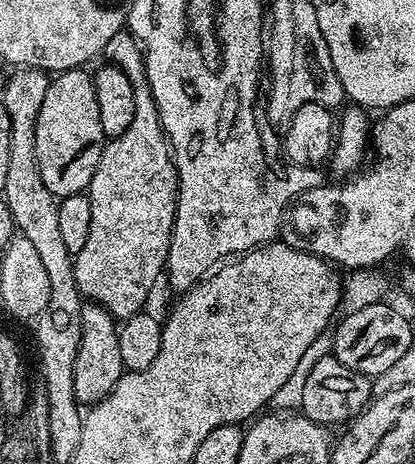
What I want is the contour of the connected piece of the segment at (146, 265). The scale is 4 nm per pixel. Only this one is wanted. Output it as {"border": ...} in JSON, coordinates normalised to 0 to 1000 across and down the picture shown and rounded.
{"border":[[[296,67],[260,84],[251,123],[267,140],[284,140],[323,190],[328,248],[299,291],[263,297],[246,317],[241,351],[217,388],[212,422],[222,438],[222,498],[212,498],[212,524],[190,545],[176,547],[183,619],[207,649],[229,649],[251,662],[277,688],[301,688],[345,672],[357,627],[381,597],[393,595],[400,552],[410,539],[410,509],[419,496],[419,466],[429,435],[429,371],[410,328],[410,308],[386,265],[386,239],[376,239],[376,213],[357,188],[352,119],[323,73]]]}

